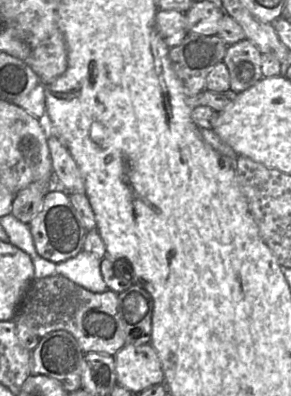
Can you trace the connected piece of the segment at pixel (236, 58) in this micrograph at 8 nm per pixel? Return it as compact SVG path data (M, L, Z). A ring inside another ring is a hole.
M247 38L229 45L223 59L230 74L230 94L238 94L263 78L262 53Z

